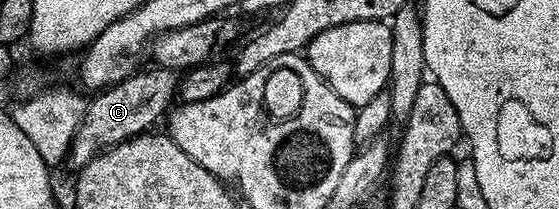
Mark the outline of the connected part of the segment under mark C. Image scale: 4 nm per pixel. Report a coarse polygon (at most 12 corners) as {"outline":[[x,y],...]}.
{"outline":[[151,66],[96,93],[65,161],[78,170],[168,115],[180,77]]}

